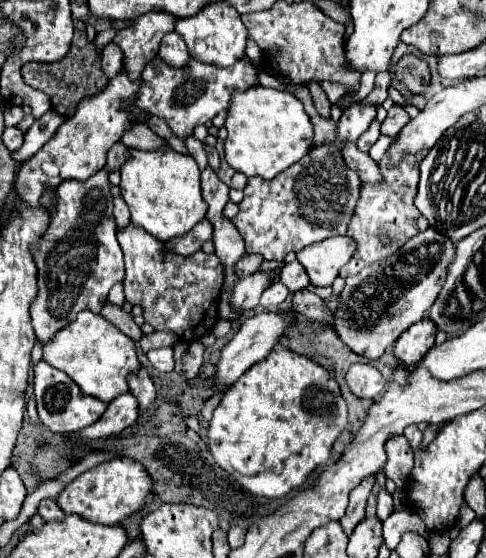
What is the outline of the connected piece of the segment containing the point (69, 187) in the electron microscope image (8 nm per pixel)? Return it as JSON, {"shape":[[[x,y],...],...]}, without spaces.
{"shape":[[[118,143],[110,149],[106,167],[94,173],[88,181],[70,179],[58,185],[58,211],[54,213],[50,227],[42,237],[42,249],[34,249],[34,261],[40,273],[40,291],[30,313],[36,339],[42,345],[46,345],[60,329],[70,325],[80,311],[90,309],[92,313],[100,313],[112,285],[124,279],[122,249],[116,237],[116,223],[112,215],[114,195],[110,191],[108,175],[124,165],[128,157],[126,151],[128,147]]]}

